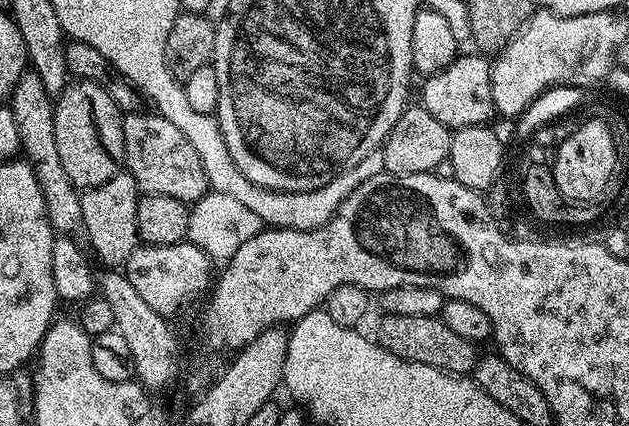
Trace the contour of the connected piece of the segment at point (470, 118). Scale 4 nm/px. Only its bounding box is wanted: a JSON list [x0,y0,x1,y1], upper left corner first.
[422,55,496,131]

